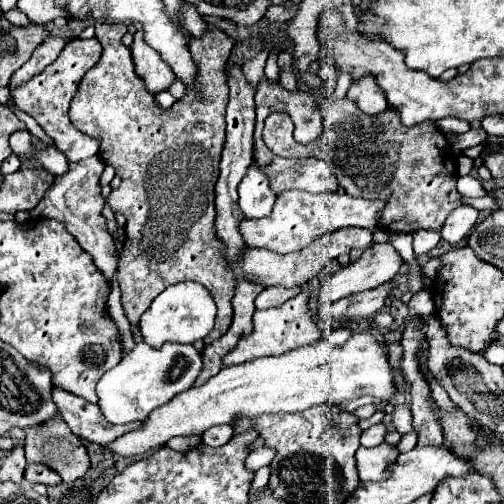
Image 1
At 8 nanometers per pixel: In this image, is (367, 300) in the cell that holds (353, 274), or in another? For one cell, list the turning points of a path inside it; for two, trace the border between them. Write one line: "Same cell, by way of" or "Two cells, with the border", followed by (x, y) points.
Two cells, with the border (321, 305), (339, 301), (344, 297), (348, 297), (348, 295), (355, 295), (362, 291), (375, 289), (389, 280), (393, 280)

